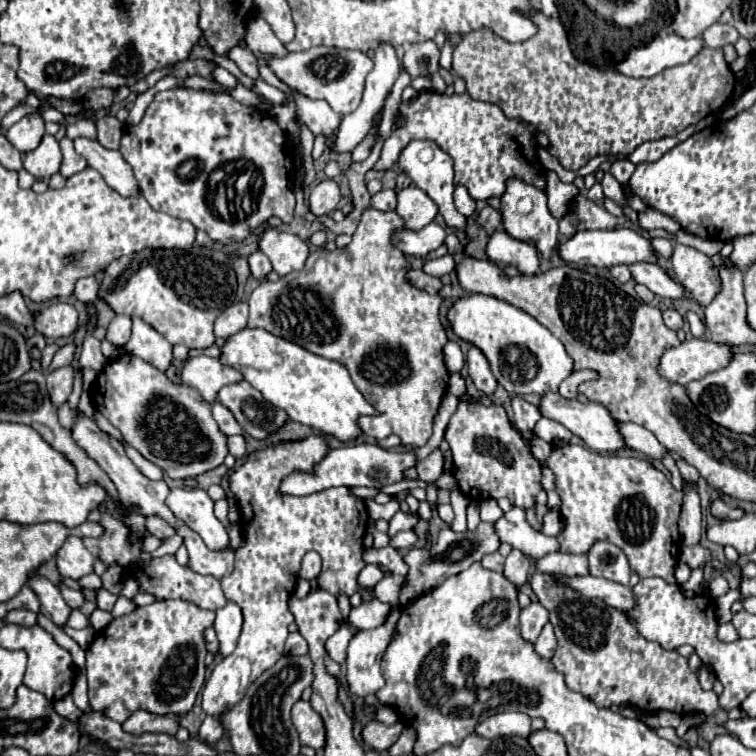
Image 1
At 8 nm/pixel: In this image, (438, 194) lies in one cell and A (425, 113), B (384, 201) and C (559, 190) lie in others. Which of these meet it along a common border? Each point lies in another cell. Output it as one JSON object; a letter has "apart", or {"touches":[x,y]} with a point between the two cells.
{"A":{"touches":[439,147]},"B":"apart","C":"apart"}

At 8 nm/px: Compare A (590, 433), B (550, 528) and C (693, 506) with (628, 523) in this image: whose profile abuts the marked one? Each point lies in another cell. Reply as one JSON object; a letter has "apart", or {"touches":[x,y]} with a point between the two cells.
{"A":{"touches":[597,450]},"B":{"touches":[562,521]},"C":{"touches":[680,512]}}

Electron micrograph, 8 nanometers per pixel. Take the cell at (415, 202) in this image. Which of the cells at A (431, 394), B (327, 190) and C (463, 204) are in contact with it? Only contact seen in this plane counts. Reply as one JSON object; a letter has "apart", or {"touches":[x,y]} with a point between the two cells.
{"A":{"touches":[400,217]},"B":"apart","C":"apart"}

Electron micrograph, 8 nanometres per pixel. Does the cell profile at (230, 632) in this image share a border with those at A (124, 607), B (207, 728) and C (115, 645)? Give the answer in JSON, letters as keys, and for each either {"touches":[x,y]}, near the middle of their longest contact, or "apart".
{"A":"apart","B":"apart","C":{"touches":[214,618]}}

